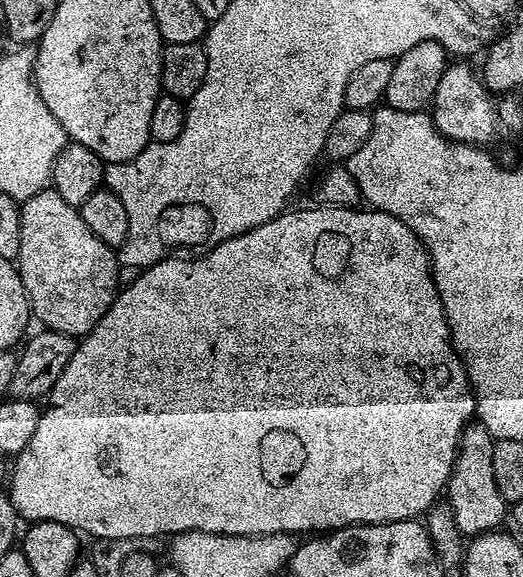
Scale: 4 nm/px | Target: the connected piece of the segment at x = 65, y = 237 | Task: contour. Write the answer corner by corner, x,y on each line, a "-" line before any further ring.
46,190
35,194
31,198
27,198
20,205
21,210
21,233
19,234
19,254
16,258
17,273
21,275
21,281
25,287
25,293
29,299
29,311
32,319
37,320
42,329
50,332
62,332
74,338
80,338
87,335
89,331
96,326
99,318
103,318
103,314
107,314
107,310
113,305
114,298
117,297
119,291
119,283
117,284
117,271
119,265
117,263
117,253
109,245
105,244
99,238
95,238
95,234
91,234
91,230
87,230
87,222
83,222
80,211
72,208
67,202
63,202
63,198
59,198
59,194
52,190

